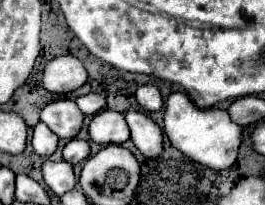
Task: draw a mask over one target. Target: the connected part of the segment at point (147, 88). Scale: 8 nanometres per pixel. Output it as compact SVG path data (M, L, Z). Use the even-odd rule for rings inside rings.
M145 84L145 86L139 86L137 92L137 102L141 108L149 110L149 112L155 112L155 110L161 110L163 108L163 98L161 98L161 92L157 86L153 84Z

